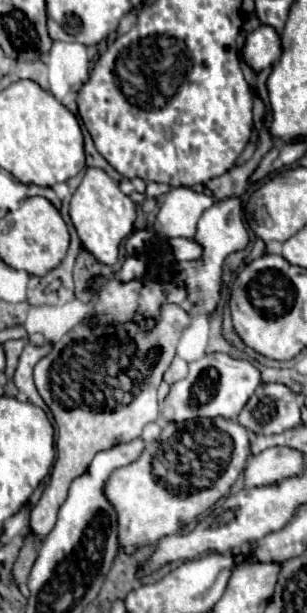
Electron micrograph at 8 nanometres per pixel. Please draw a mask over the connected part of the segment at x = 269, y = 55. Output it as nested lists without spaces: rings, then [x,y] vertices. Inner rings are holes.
[[[259,26],[257,30],[253,30],[243,46],[243,60],[245,64],[255,70],[261,72],[263,68],[273,66],[279,56],[281,56],[281,40],[275,32],[275,28],[271,26]]]

